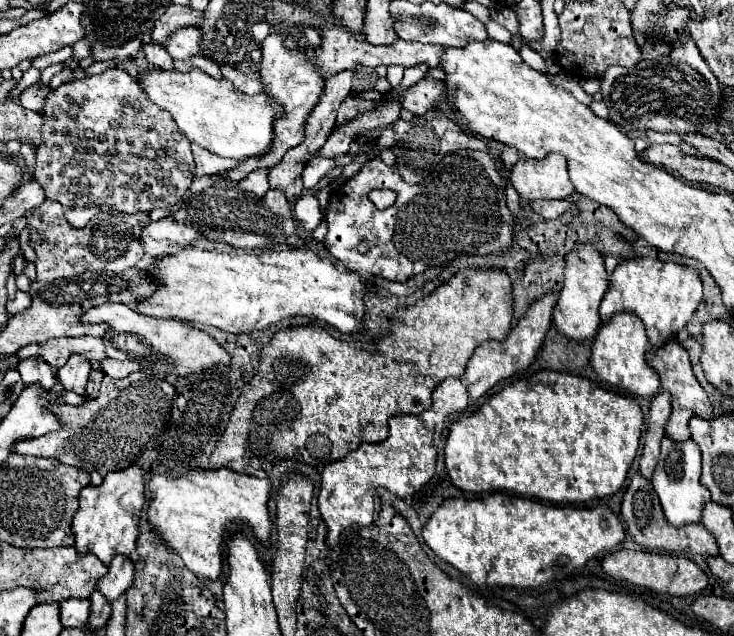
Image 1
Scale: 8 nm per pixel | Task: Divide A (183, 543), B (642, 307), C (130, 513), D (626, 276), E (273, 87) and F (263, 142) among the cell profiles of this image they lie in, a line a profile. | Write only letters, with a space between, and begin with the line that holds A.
A
B D
C
E
F

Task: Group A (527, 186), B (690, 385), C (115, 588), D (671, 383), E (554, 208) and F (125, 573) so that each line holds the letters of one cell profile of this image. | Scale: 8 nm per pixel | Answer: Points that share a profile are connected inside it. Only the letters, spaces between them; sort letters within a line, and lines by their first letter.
A
B D
C F
E

